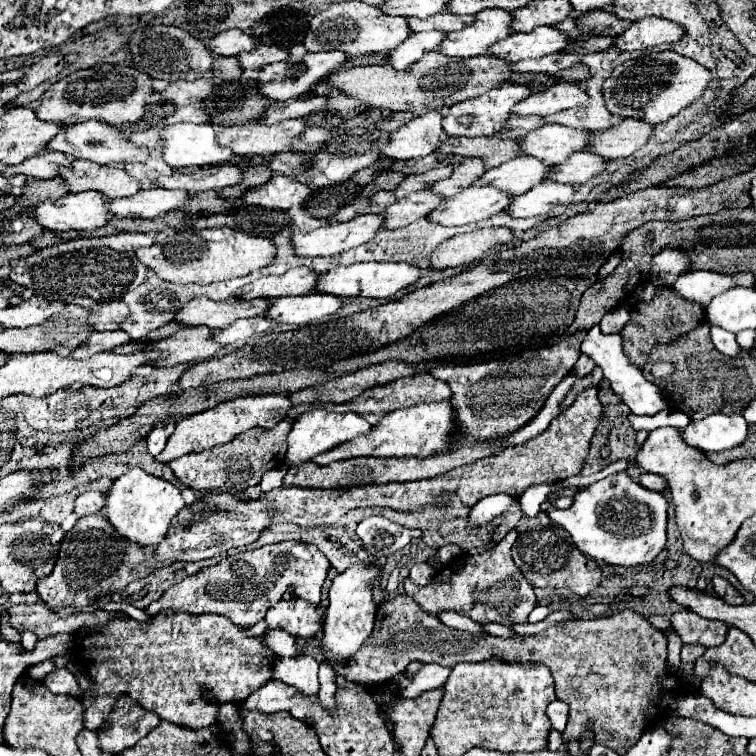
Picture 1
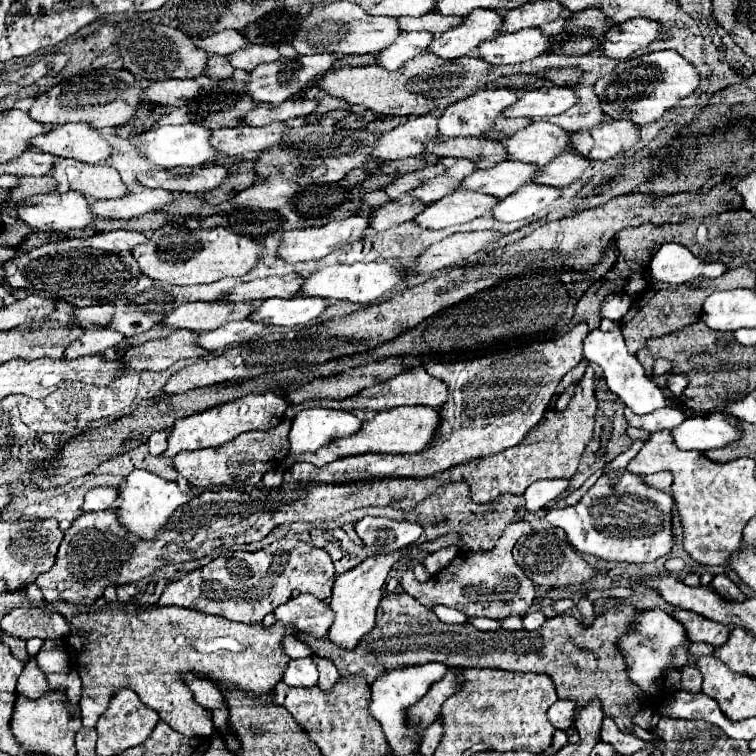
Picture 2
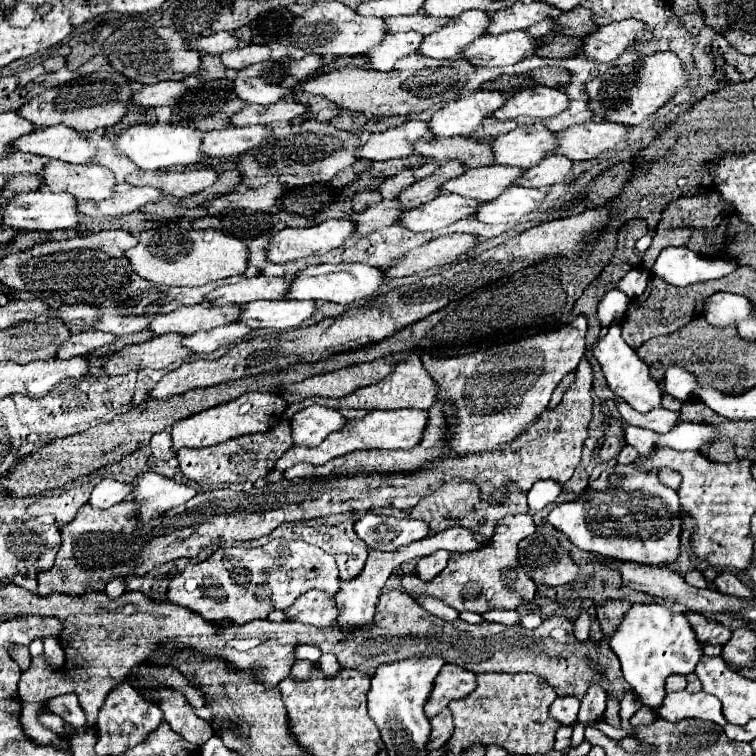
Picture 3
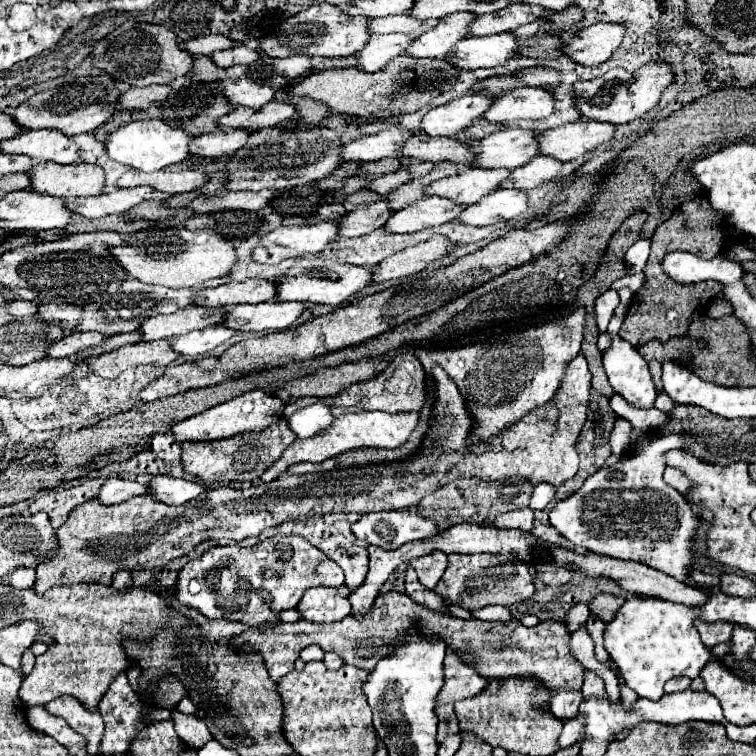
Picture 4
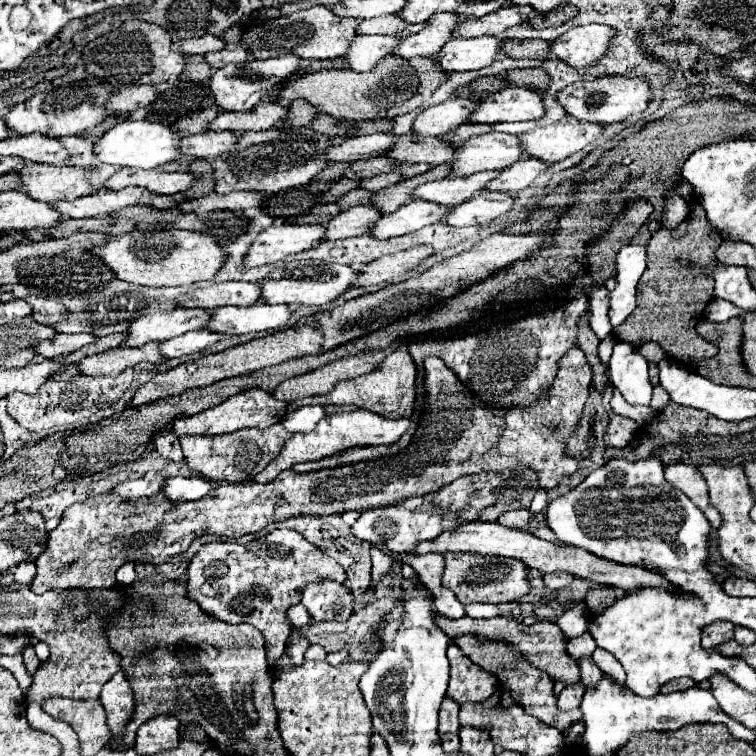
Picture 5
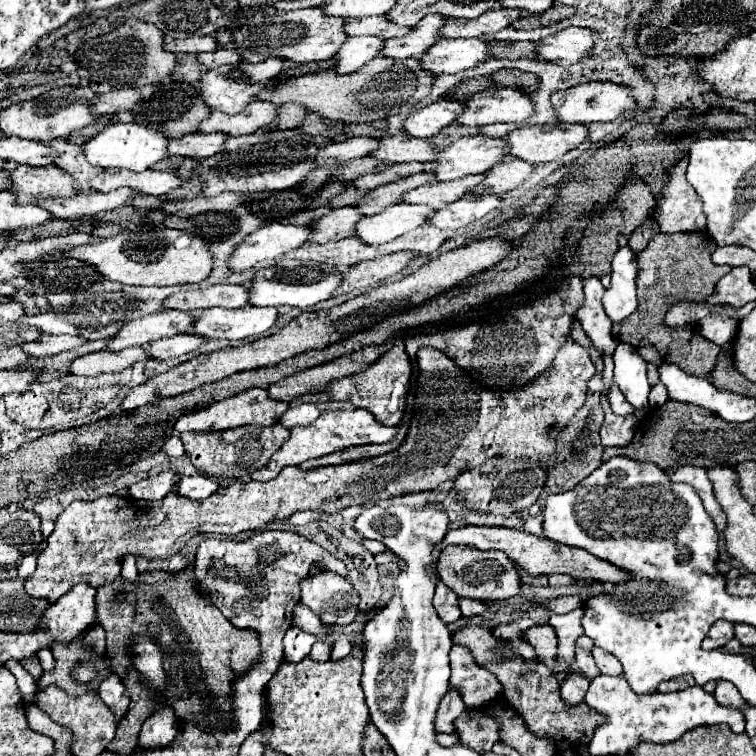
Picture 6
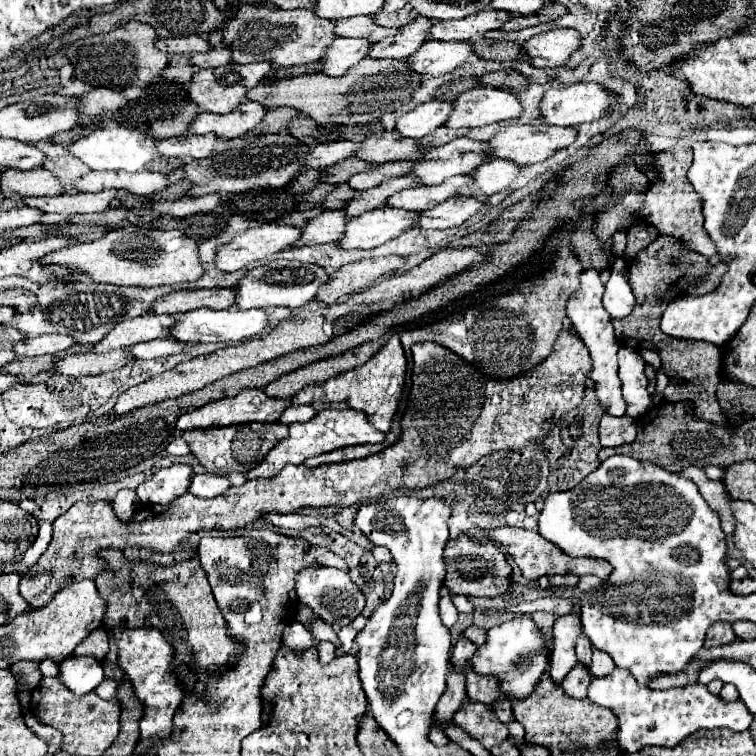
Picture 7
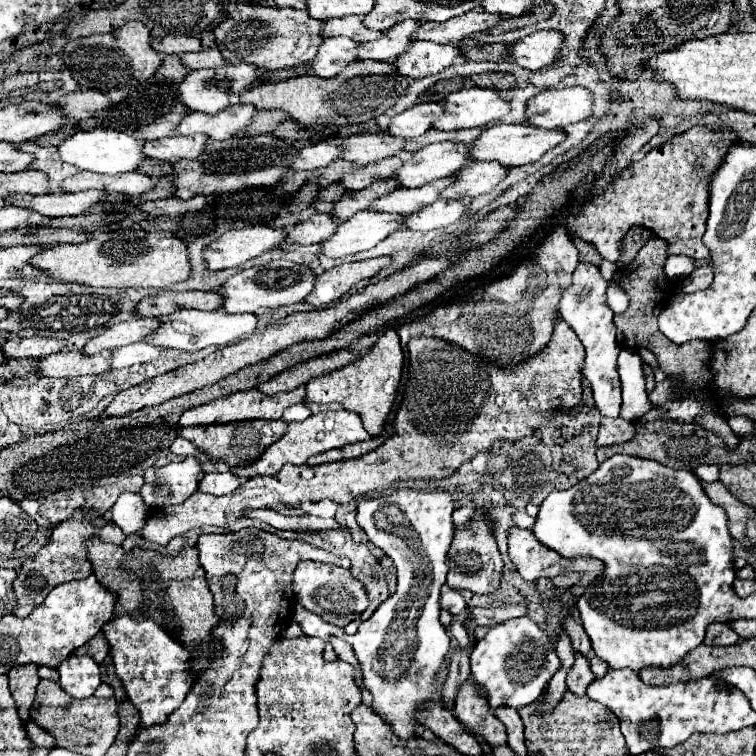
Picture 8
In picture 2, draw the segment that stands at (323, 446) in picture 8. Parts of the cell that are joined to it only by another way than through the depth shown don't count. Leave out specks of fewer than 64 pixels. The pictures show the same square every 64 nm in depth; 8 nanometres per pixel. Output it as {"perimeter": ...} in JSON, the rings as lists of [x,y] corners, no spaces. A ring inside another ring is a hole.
{"perimeter":[[[400,406],[386,412],[378,412],[374,420],[364,422],[362,430],[356,432],[350,438],[336,440],[332,444],[326,444],[318,452],[306,452],[296,456],[286,456],[284,464],[292,462],[310,462],[314,466],[324,466],[328,462],[334,462],[338,458],[356,456],[364,452],[380,452],[380,454],[420,454],[428,444],[434,440],[434,432],[440,428],[440,408],[424,408],[424,406]]]}

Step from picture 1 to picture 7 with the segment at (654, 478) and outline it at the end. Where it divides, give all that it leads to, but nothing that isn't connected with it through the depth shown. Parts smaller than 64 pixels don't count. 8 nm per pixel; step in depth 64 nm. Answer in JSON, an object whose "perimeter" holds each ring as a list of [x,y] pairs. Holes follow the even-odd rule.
{"perimeter":[[[696,466],[684,468],[680,474],[688,476],[698,486],[698,490],[702,492],[702,498],[708,502],[708,506],[718,512],[720,526],[722,526],[724,534],[730,536],[734,532],[734,518],[732,518],[732,512],[728,508],[728,494],[726,494],[724,484],[720,484],[720,482],[716,484],[716,482],[708,480],[708,476],[704,476],[704,470],[696,468]]]}

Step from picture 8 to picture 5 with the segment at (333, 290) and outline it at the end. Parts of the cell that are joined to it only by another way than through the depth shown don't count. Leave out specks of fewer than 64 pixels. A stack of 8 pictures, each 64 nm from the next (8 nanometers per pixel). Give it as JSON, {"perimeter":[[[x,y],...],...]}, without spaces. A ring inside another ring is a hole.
{"perimeter":[[[414,246],[390,256],[382,256],[374,262],[370,262],[356,280],[354,286],[370,286],[370,284],[384,284],[398,276],[408,274],[416,266],[420,266],[424,260],[428,260],[434,254],[432,246]]]}

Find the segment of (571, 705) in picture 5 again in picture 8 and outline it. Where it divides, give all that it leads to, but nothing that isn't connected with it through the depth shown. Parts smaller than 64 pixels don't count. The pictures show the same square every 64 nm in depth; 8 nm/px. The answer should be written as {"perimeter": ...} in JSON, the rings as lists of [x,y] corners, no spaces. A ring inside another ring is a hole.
{"perimeter":[[[576,654],[576,662],[574,662],[574,666],[570,668],[568,678],[566,678],[568,690],[570,690],[572,694],[576,694],[576,696],[584,696],[584,694],[586,694],[586,688],[588,688],[588,684],[590,684],[592,680],[594,680],[594,674],[592,674],[592,670],[590,670],[590,662],[588,662],[584,656]]]}

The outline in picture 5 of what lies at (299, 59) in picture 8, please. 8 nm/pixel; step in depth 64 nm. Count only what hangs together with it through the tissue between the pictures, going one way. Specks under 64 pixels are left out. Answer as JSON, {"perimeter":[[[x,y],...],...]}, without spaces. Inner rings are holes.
{"perimeter":[[[312,6],[308,10],[294,12],[290,16],[270,20],[266,26],[252,26],[244,34],[244,42],[252,50],[254,58],[274,58],[278,54],[296,54],[300,58],[338,58],[346,56],[352,40],[356,40],[356,28],[360,20],[340,18],[326,6]]]}

